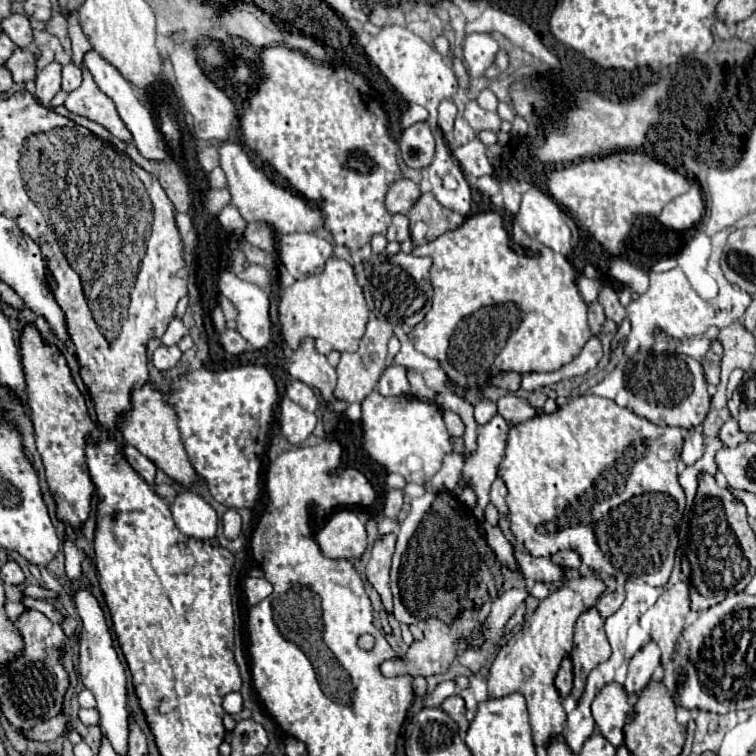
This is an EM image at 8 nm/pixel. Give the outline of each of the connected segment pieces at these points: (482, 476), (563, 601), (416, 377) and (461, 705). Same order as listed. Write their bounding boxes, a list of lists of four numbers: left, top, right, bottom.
[[463,414,508,522],[489,574,605,746],[407,370,437,402],[441,694,469,734]]

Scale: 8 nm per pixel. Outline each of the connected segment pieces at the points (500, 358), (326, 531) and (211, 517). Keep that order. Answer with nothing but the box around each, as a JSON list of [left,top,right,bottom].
[[409,212,591,388],[315,510,367,560],[171,492,217,540]]

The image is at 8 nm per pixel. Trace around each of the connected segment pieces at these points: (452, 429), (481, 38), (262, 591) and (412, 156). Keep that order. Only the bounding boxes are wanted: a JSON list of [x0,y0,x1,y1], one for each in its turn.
[[443,412,465,438],[463,34,499,78],[243,578,273,606],[399,122,435,168]]

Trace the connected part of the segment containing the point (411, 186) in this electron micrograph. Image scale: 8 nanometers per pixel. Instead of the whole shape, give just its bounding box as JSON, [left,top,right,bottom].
[385,180,419,214]

